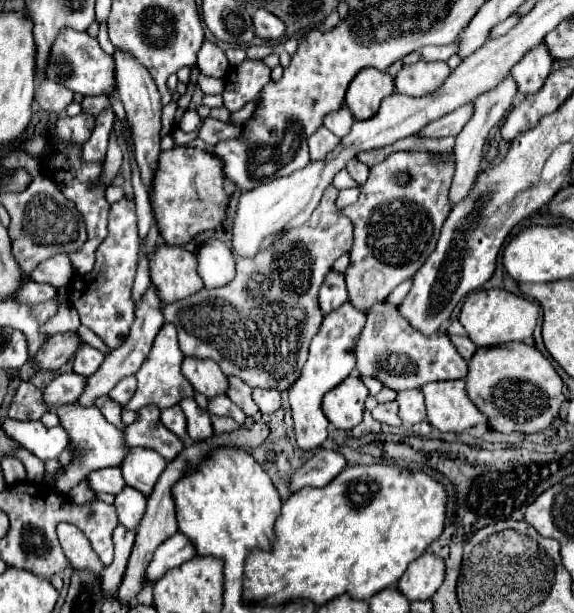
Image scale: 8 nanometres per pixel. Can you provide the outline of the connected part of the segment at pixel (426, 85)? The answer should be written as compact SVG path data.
M417 61L417 65L407 65L395 77L395 91L411 97L423 97L435 93L445 79L451 75L451 67L445 61Z

